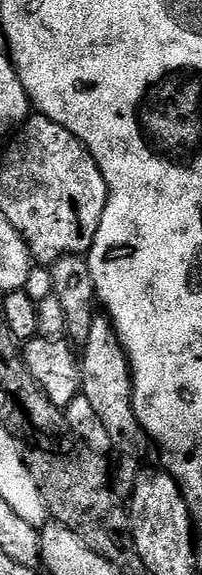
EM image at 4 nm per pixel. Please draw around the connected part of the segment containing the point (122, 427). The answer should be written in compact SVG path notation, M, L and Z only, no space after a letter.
M105 315L95 316L92 331L88 331L88 339L84 343L80 355L82 366L81 396L88 398L96 415L108 430L108 439L112 439L112 484L119 498L129 498L134 491L134 484L144 468L142 456L146 453L148 438L144 427L140 427L140 419L136 419L134 410L134 376L130 370L130 357L118 338L118 332Z

